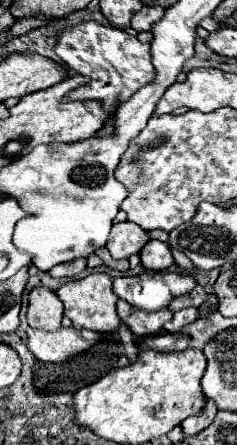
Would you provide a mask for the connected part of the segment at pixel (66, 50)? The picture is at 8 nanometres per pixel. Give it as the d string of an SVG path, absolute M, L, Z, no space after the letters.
M83 22L73 26L59 34L55 52L69 68L89 78L89 84L69 92L65 100L99 100L105 104L105 110L111 110L113 106L129 100L141 86L155 78L149 44L141 44L137 36L131 36L125 30L113 26L101 26L97 22Z

